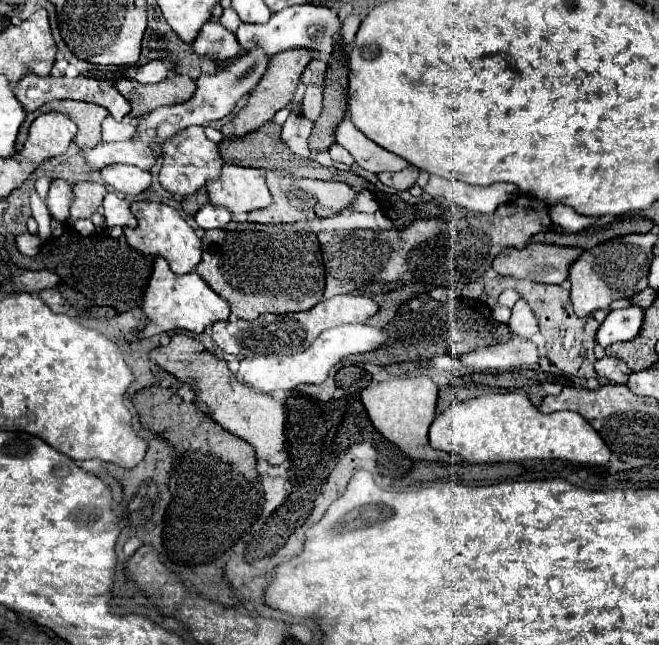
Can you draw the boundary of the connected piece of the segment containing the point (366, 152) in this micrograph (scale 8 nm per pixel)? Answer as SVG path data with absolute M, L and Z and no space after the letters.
M349 116L343 118L343 122L337 126L337 136L335 140L345 146L349 150L349 154L355 158L355 162L373 172L373 174L379 174L379 172L399 172L399 170L405 170L409 168L411 164L403 158L399 158L397 154L381 148L379 144L375 144L373 140L369 140L361 130L357 130L351 122Z

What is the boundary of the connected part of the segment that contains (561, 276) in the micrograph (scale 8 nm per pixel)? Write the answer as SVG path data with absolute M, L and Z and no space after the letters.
M527 244L525 248L503 248L493 260L493 270L501 276L529 278L543 284L561 284L567 280L571 264L581 256L581 248Z

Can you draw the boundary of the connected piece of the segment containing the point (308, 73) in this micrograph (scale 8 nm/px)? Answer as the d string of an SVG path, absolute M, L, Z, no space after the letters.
M311 60L309 66L305 68L305 72L301 74L301 82L303 82L303 84L323 86L325 70L327 70L327 64L325 64L325 62L321 62L321 60Z

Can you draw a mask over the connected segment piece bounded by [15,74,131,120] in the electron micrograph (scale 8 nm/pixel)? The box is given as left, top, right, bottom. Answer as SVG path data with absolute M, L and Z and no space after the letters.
M27 74L23 76L17 86L15 86L15 96L23 102L23 108L27 112L37 110L39 106L43 106L49 100L61 100L61 98L71 98L71 100L83 100L83 102L93 102L93 104L101 104L103 108L109 110L109 114L115 120L123 120L129 112L131 106L129 102L121 96L121 92L107 80L97 80L97 78L87 78L87 76L77 76L77 78L67 78L67 76L37 76L37 74Z

